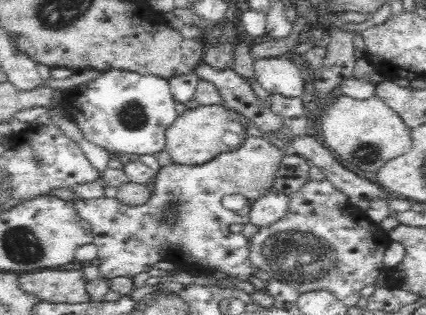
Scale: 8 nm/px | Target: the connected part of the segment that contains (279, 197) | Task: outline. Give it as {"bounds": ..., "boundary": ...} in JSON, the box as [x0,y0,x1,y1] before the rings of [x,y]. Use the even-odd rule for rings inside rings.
{"bounds":[249,191,290,228],"boundary":[[[274,191],[259,197],[250,207],[249,218],[258,228],[268,227],[282,219],[289,210],[290,200],[285,193]]]}

